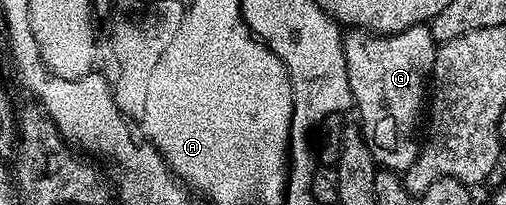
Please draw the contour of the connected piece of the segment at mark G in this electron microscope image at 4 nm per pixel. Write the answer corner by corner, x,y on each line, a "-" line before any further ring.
417,24
401,32
378,34
352,29
342,39
348,84
359,112
359,127
374,160
386,171
404,172
420,152
417,124
423,114
427,83
437,43
428,25

